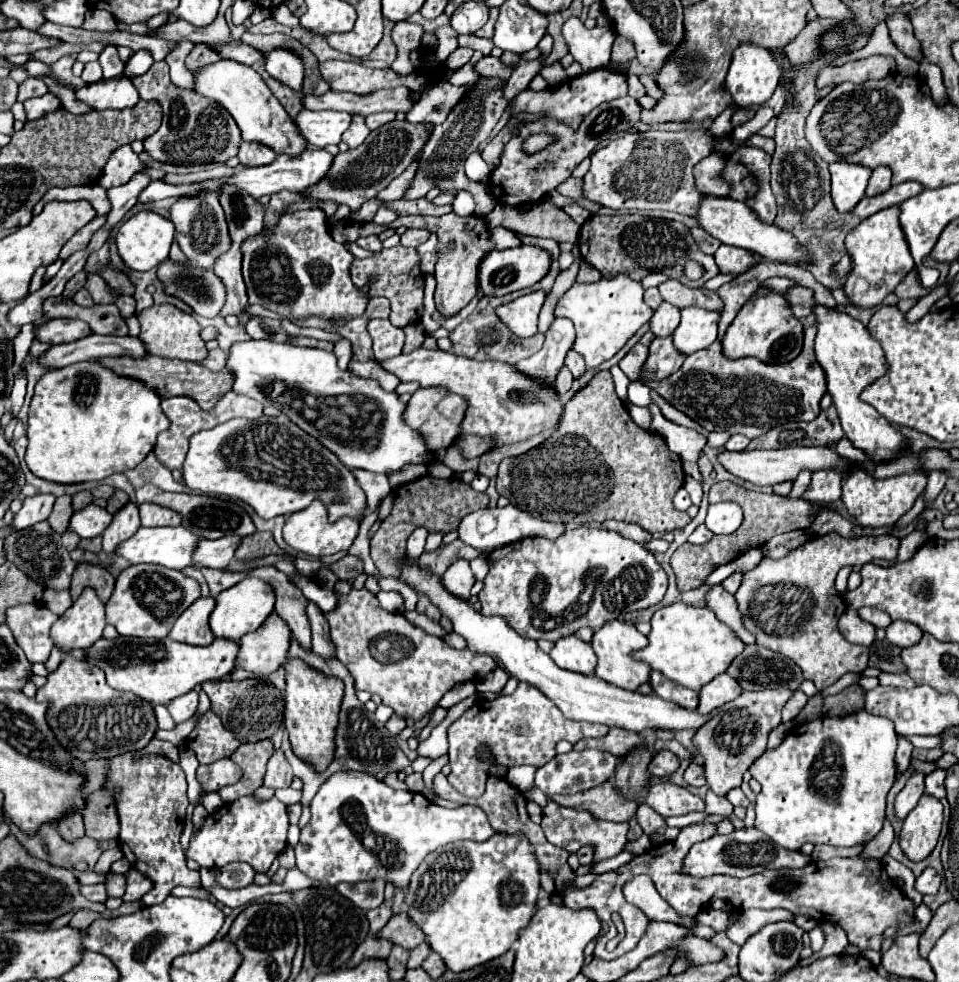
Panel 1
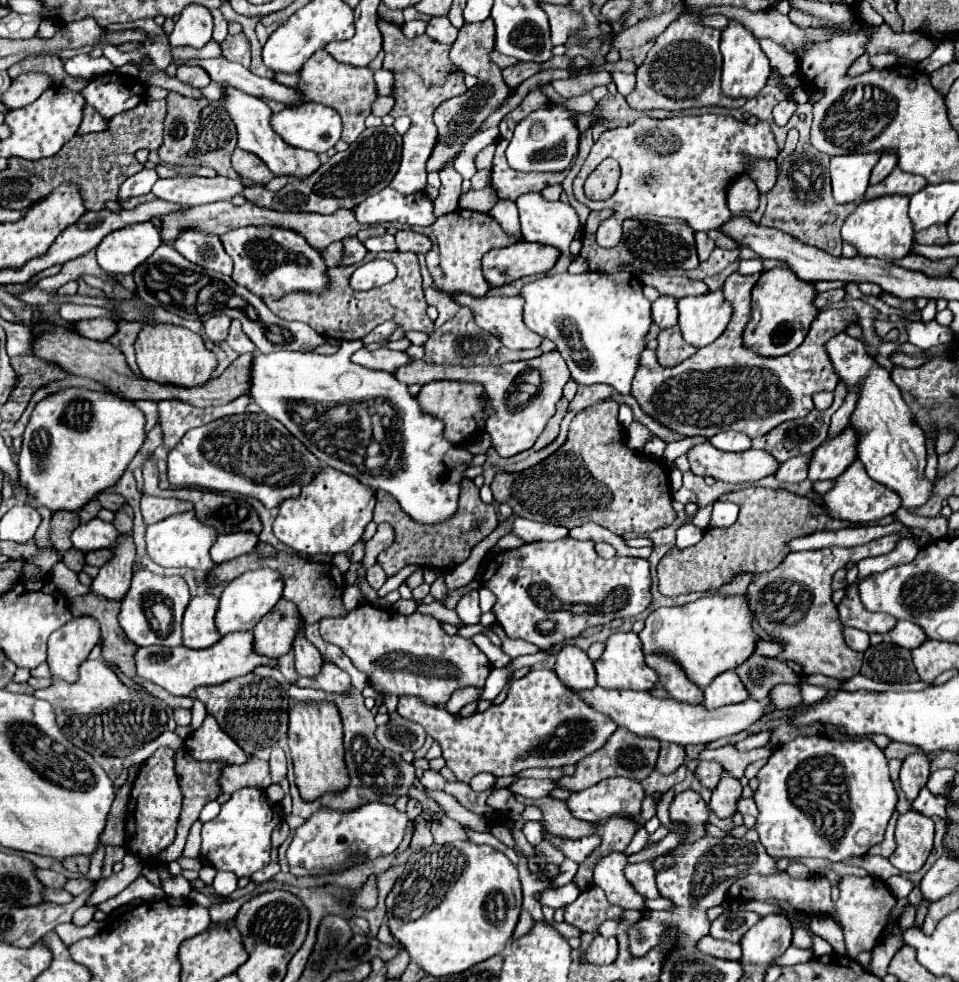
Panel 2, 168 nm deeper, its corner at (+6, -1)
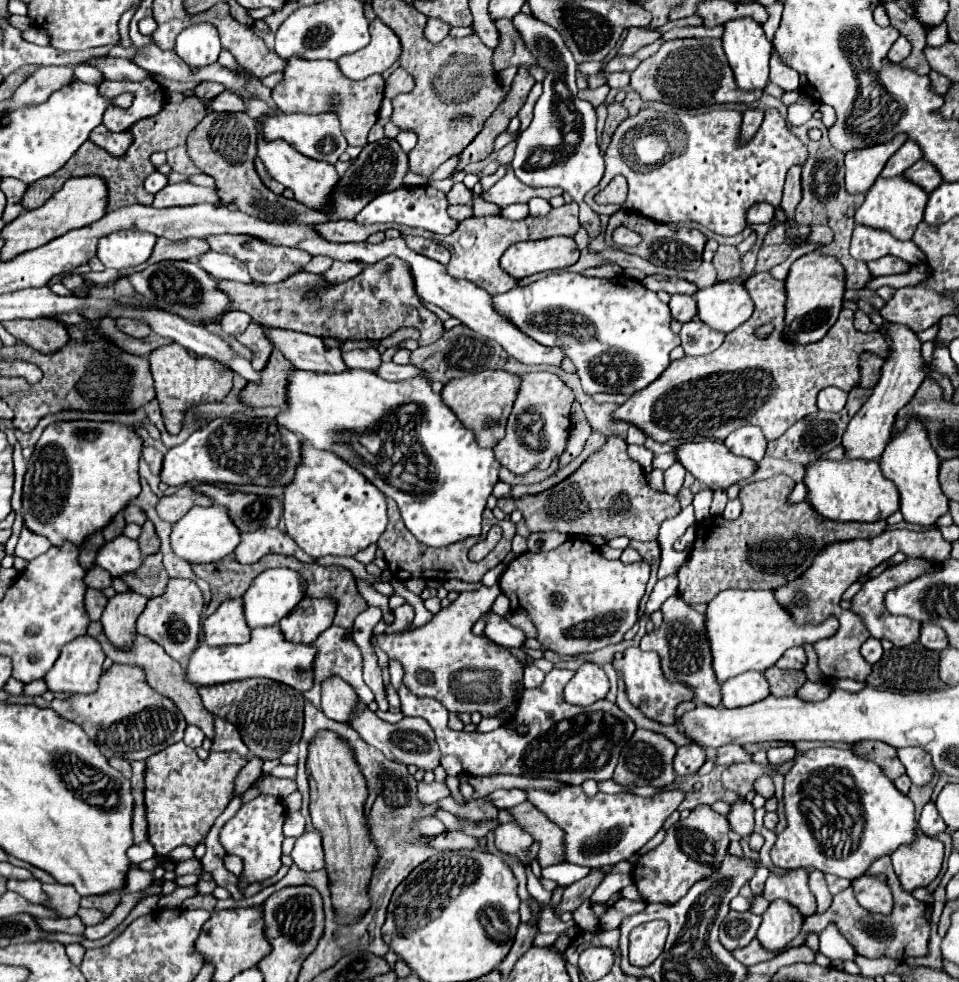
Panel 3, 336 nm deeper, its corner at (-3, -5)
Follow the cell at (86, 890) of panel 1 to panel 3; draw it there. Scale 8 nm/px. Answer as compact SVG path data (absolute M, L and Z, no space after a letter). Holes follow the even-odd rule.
M8 880L8 888L24 896L30 904L44 906L44 902L50 902L50 896L42 892L42 886L38 880Z

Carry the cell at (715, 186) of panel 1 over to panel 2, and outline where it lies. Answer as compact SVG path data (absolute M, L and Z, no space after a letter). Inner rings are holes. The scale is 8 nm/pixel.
M739 176L727 190L729 210L737 216L741 212L753 212L759 206L759 190L749 176Z

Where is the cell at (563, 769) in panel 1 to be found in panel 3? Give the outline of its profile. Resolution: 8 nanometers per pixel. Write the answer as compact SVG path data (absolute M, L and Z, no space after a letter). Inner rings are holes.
M512 788L512 790L496 790L490 794L492 802L496 804L496 808L514 808L516 804L522 804L528 800L526 796L526 790L518 790L518 788Z

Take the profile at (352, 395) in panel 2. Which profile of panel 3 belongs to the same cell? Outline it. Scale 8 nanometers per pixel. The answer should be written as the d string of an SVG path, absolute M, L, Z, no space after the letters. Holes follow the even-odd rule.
M346 368L344 372L338 374L318 374L318 372L308 372L308 370L290 370L288 372L288 384L286 384L286 408L280 410L280 414L276 416L276 420L282 426L288 426L288 430L296 432L302 440L310 442L316 450L328 450L334 452L336 456L340 456L344 462L348 462L352 468L356 468L362 476L366 476L384 496L390 496L392 500L396 500L402 520L406 524L406 528L424 544L440 548L440 546L448 546L456 540L464 540L468 536L478 536L480 534L480 522L482 522L482 510L486 506L486 500L494 488L494 484L498 482L498 468L500 462L494 458L492 450L482 450L476 442L472 432L468 432L458 418L454 416L454 412L442 402L440 394L434 394L430 388L430 382L424 378L410 378L410 380L402 380L402 382L388 382L384 378L380 378L378 374L370 372L370 370L350 370Z

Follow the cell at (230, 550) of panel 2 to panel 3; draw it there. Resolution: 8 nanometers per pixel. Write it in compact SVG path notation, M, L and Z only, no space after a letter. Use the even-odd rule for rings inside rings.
M258 528L256 532L244 532L242 542L234 550L234 556L240 564L252 564L272 552L288 554L302 562L312 562L312 556L300 550L294 544L294 540L286 532L280 532L278 528Z

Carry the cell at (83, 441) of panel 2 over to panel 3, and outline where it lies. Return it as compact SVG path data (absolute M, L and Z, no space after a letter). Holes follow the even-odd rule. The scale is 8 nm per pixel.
M70 420L46 426L28 460L28 470L24 476L24 524L32 532L48 536L52 544L62 544L64 540L82 544L92 532L104 528L136 494L140 494L138 460L142 454L142 444L140 434L120 422Z

